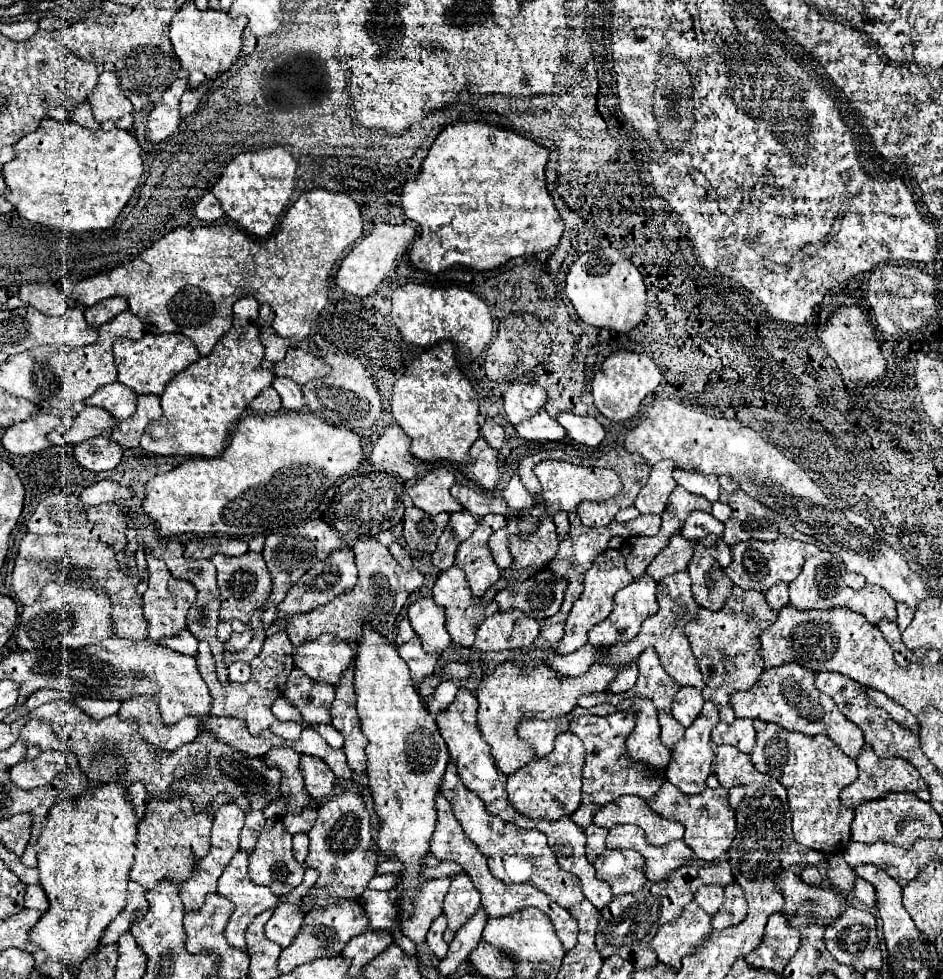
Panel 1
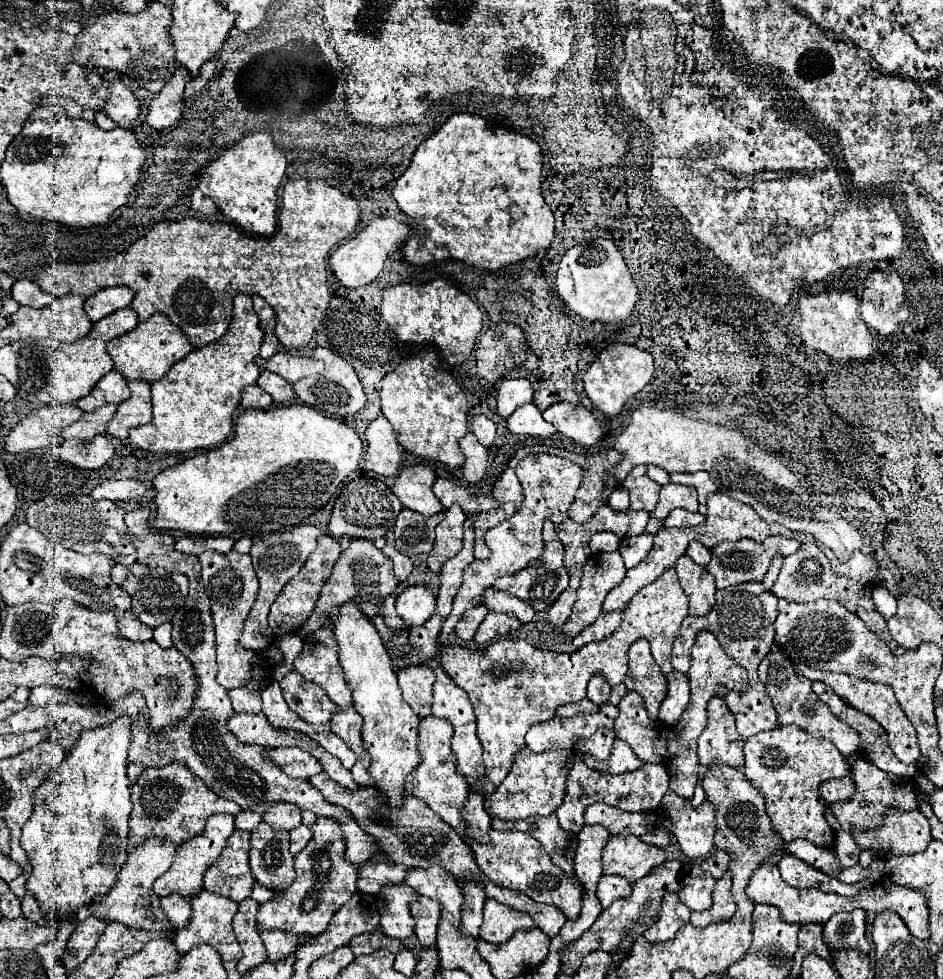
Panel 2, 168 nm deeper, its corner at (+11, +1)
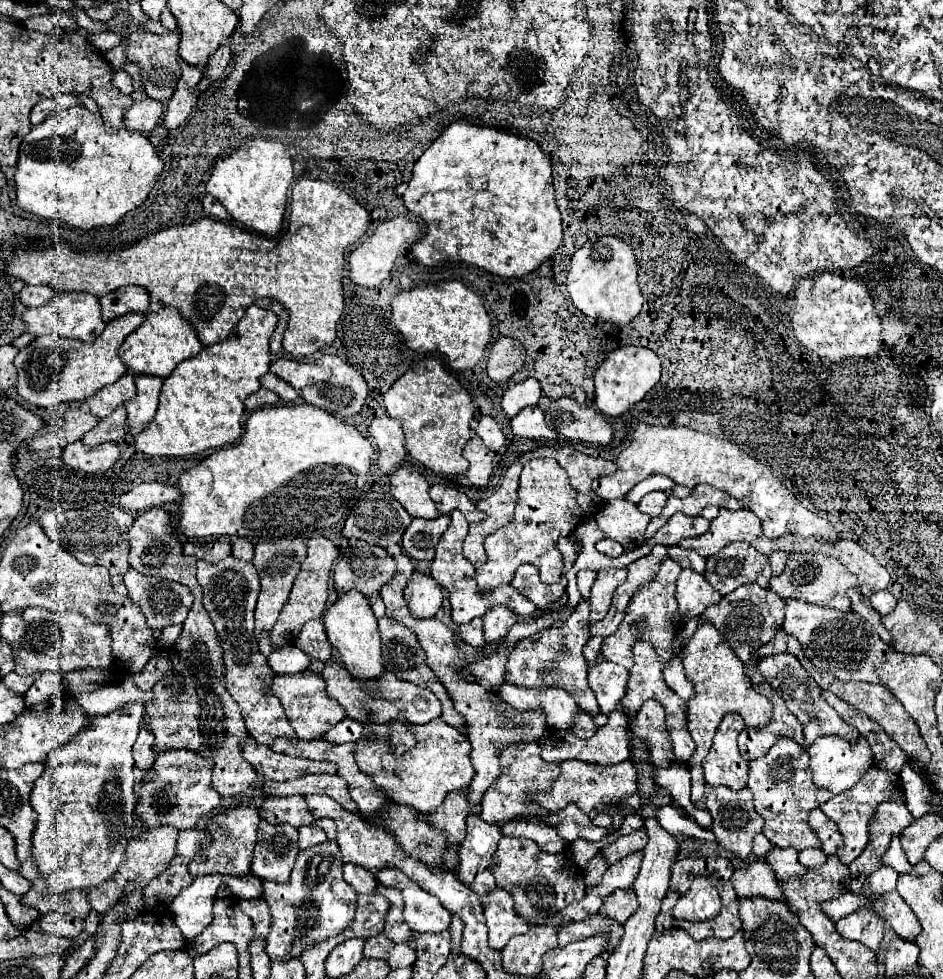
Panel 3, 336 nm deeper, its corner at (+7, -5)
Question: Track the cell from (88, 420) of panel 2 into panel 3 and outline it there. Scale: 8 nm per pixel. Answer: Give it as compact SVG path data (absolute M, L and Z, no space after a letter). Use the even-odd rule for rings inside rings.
M119 406L113 414L103 418L89 434L83 436L83 444L99 446L103 442L121 442L127 432L129 432L127 412L125 406Z

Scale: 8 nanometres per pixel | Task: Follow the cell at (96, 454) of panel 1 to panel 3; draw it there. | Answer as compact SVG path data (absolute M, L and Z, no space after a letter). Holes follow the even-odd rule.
M73 442L63 452L63 462L73 470L85 470L89 474L107 472L119 458L119 448L115 442L105 442L101 446L85 446L83 442Z

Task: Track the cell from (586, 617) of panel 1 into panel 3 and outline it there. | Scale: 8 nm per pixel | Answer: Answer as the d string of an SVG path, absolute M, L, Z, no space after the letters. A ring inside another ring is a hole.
M603 570L597 574L597 580L595 580L595 584L591 588L591 596L589 596L591 624L605 618L605 614L609 612L609 606L611 606L613 592L625 578L627 578L627 570Z

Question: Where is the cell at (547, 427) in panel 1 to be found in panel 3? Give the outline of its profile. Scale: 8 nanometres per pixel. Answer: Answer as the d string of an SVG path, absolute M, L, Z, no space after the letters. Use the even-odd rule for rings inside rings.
M537 406L523 408L513 420L511 420L511 430L517 436L523 438L545 438L545 440L555 440L557 432L547 428L545 416Z

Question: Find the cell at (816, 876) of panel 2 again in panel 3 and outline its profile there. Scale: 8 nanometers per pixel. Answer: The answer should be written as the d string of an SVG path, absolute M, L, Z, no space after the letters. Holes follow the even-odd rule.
M771 848L765 854L765 862L773 868L777 880L787 880L791 876L799 876L801 872L805 872L805 866L799 864L797 860L797 850L795 848Z

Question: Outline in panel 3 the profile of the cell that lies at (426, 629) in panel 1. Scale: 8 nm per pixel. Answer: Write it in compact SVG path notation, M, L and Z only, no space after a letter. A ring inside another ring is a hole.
M415 570L405 586L405 600L409 604L409 610L413 610L413 616L433 618L441 608L443 588L433 576Z

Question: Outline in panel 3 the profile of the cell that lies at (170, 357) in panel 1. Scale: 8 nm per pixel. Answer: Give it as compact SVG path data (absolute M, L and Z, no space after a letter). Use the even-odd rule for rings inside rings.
M165 306L159 312L149 312L145 316L145 322L123 342L123 346L119 348L119 354L133 374L167 378L179 362L197 356L201 348L203 344L199 342L195 328L191 328L191 324L183 320L181 312L177 312L171 306Z

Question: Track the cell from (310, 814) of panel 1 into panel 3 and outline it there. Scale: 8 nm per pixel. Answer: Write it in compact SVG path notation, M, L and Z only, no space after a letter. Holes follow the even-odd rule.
M289 796L289 798L265 798L261 804L261 818L265 818L269 824L293 824L295 828L301 828L305 824L315 822L315 816L309 812L305 796Z

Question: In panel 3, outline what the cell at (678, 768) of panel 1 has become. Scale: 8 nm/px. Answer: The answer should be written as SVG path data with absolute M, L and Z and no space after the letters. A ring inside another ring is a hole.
M701 622L693 638L683 648L683 666L687 680L693 684L695 694L687 702L689 704L689 732L695 740L695 754L687 762L691 772L691 800L699 802L705 794L705 776L703 776L703 758L709 754L713 736L723 720L725 714L737 712L747 726L763 730L771 718L773 718L773 704L753 690L751 682L743 674L743 662L735 656L735 652L729 648L727 640L721 636L721 632L711 622Z

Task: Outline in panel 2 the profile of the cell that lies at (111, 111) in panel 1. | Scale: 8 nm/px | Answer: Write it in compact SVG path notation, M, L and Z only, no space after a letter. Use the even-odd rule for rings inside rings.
M115 78L111 80L109 98L101 108L101 112L107 114L119 126L129 126L139 116L141 108L139 108L139 100L131 94L131 90L119 78Z

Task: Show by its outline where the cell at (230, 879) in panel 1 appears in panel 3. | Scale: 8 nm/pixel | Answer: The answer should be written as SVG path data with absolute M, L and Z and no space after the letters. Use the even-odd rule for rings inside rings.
M251 800L243 804L233 804L229 810L213 816L205 828L211 836L211 846L203 848L193 856L193 860L189 862L189 874L193 878L207 876L207 874L231 874L231 876L245 874L251 868L251 856L257 840L259 820L261 820L259 808Z

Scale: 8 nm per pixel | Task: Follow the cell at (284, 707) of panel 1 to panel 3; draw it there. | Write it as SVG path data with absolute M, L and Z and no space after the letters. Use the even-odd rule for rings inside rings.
M345 718L341 720L341 724L335 724L329 732L329 736L323 736L325 740L329 740L331 744L345 744L345 742L355 742L363 736L363 724L353 720L353 718Z

